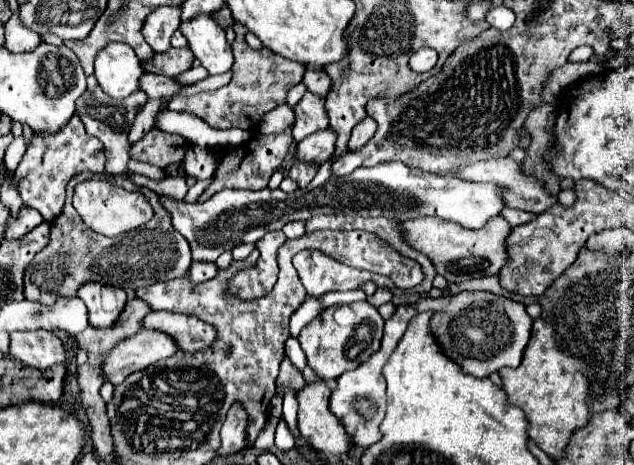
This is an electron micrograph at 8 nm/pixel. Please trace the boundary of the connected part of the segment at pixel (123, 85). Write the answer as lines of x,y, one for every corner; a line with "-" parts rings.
113,42
95,58
95,78
105,94
123,100
139,90
139,80
145,74
131,46

